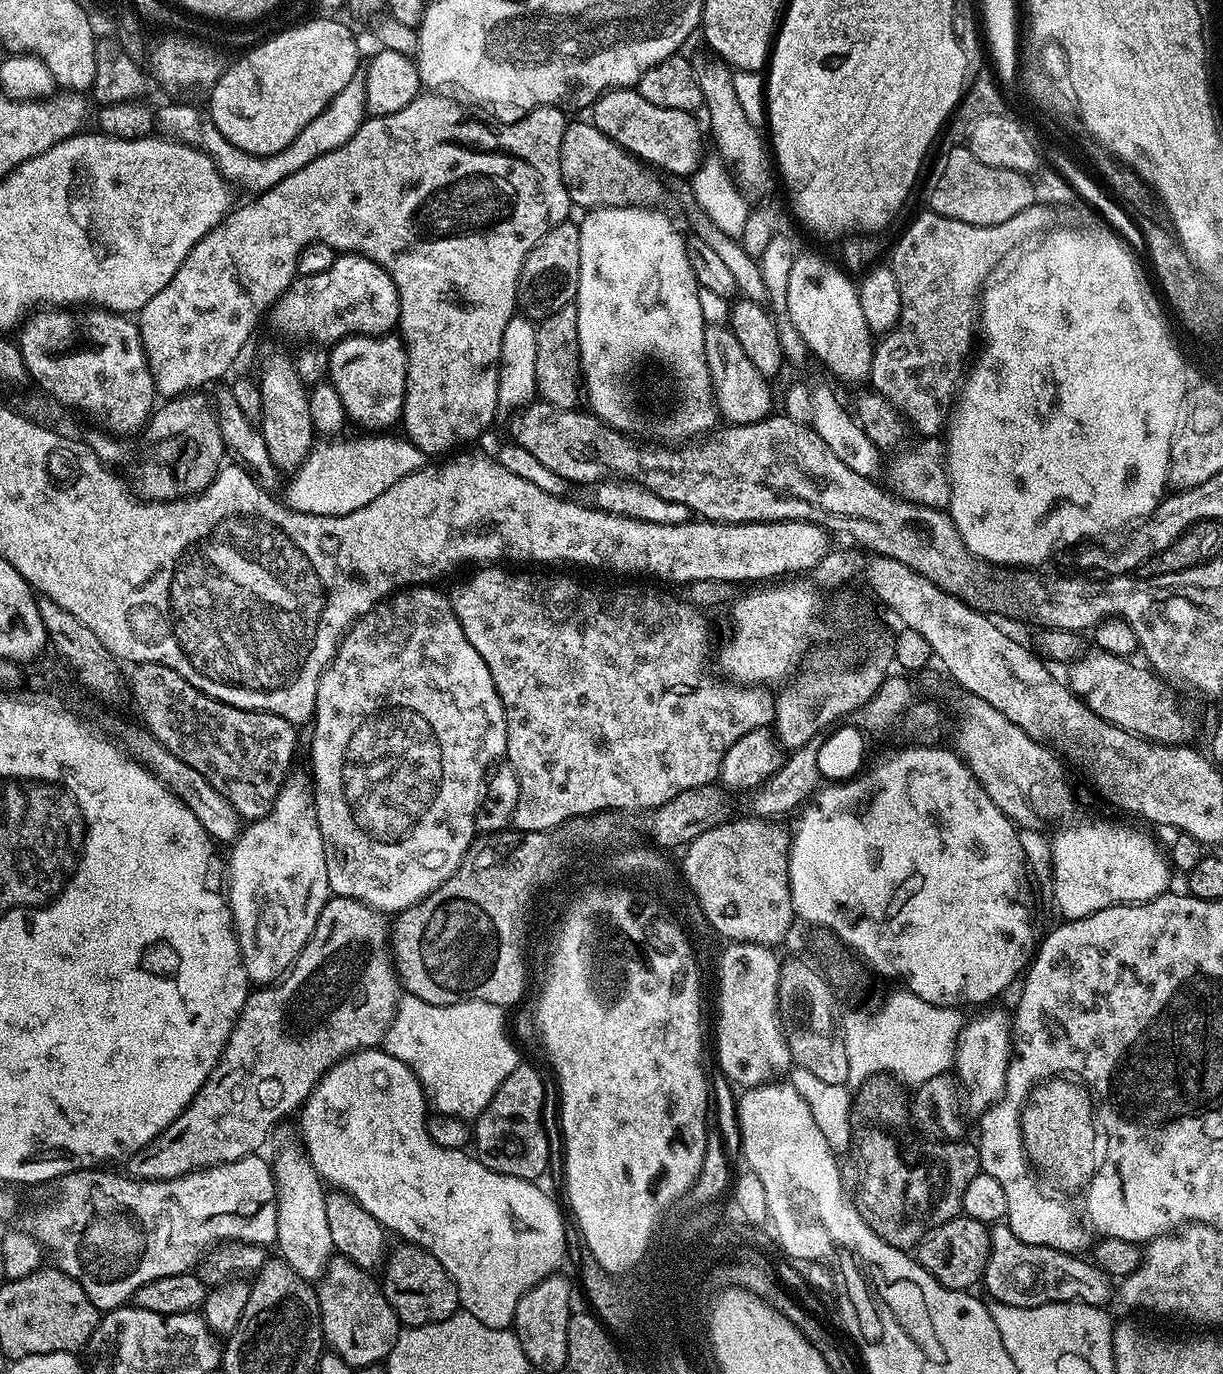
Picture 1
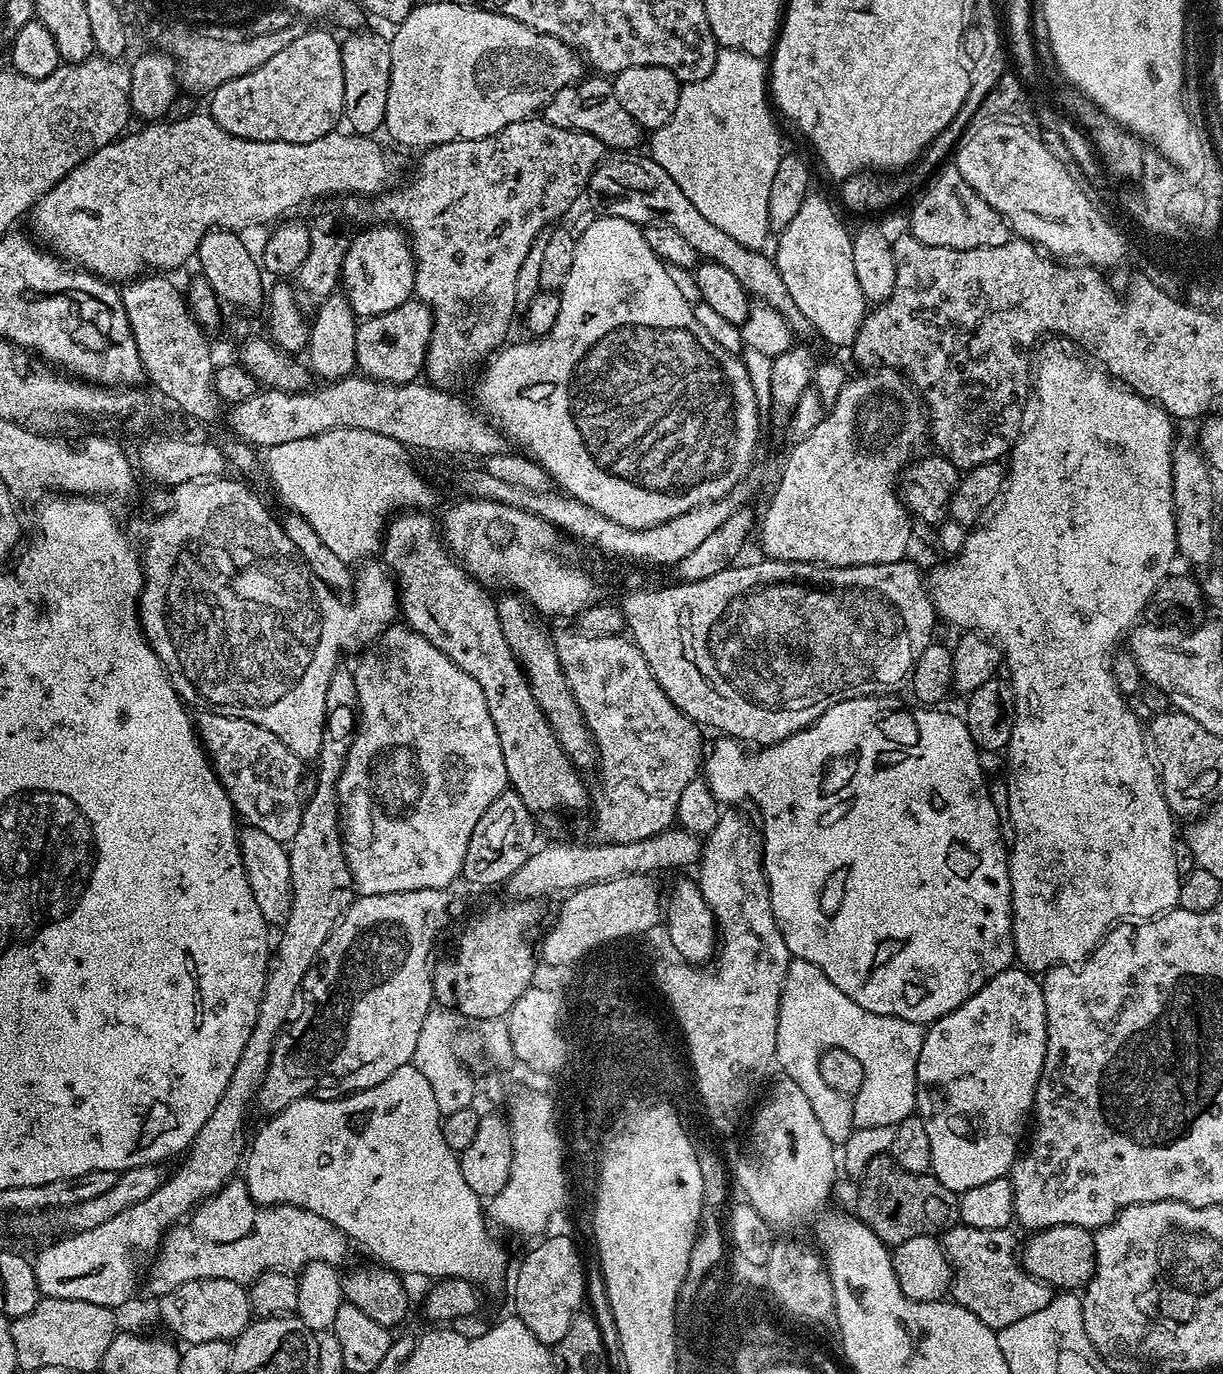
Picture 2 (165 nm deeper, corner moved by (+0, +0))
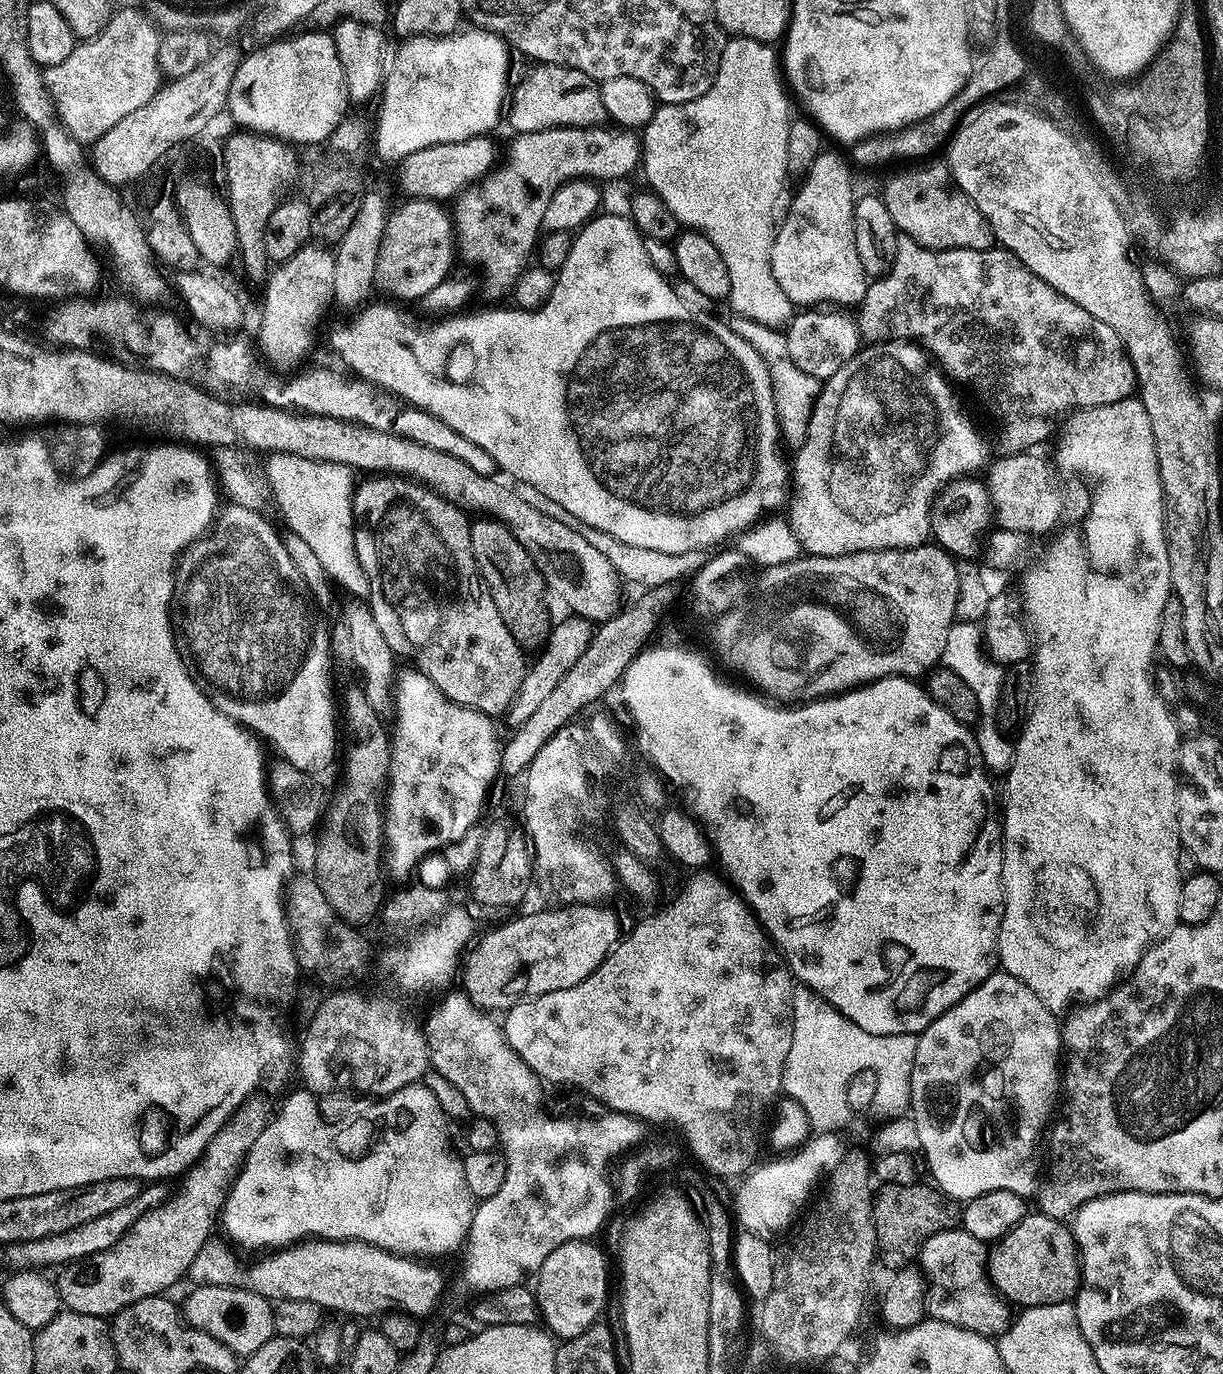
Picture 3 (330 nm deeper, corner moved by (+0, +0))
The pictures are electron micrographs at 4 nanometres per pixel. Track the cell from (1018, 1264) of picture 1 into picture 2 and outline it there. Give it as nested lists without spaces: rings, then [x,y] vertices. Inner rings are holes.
[[[957,1223],[955,1226],[949,1227],[942,1236],[944,1250],[948,1253],[948,1262],[952,1266],[951,1299],[966,1310],[970,1310],[970,1314],[974,1314],[979,1320],[986,1322],[986,1326],[990,1326],[993,1330],[1005,1328],[1014,1322],[1022,1322],[1022,1318],[1045,1308],[1054,1295],[1053,1289],[1049,1285],[1044,1284],[1041,1280],[1035,1280],[1024,1269],[1021,1257],[1018,1255],[1018,1244],[1016,1248],[1016,1236],[1012,1231],[1011,1227],[978,1230],[978,1226]]]

